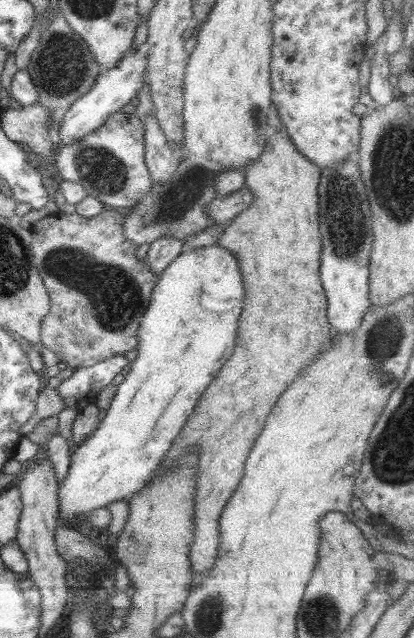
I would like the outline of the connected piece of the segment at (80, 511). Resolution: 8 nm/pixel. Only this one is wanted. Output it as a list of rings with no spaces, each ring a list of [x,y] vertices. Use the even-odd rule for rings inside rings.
[[[215,244],[193,250],[184,250],[165,267],[153,287],[149,306],[143,313],[137,329],[136,359],[127,367],[125,378],[101,420],[83,446],[78,446],[70,458],[67,478],[58,489],[59,526],[71,527],[78,516],[107,507],[111,502],[130,498],[140,492],[155,468],[165,459],[171,444],[191,416],[200,396],[217,377],[219,368],[229,360],[235,340],[239,316],[243,308],[245,288],[238,260],[230,250]]]

